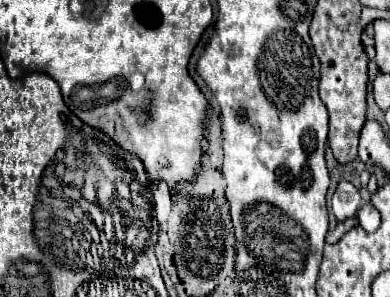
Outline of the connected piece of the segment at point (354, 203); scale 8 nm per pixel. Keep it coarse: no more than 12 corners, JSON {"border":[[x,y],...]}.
{"border":[[340,181],[332,211],[338,221],[354,217],[360,209],[360,192]]}

